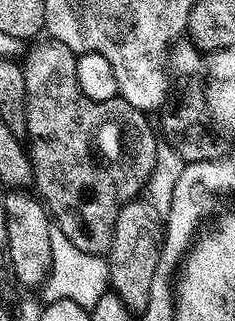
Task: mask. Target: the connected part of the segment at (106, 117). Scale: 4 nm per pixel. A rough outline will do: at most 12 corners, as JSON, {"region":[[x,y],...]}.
{"region":[[68,45],[20,63],[32,183],[69,241],[105,256],[160,139],[92,101]]}

